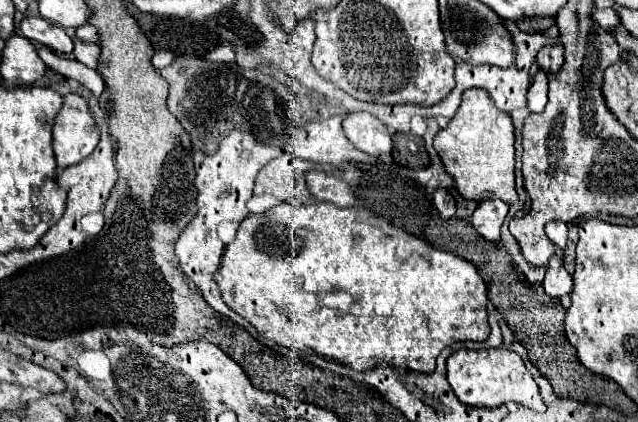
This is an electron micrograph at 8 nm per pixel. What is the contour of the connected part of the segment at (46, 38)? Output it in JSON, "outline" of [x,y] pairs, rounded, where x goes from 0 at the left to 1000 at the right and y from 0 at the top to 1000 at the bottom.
{"outline":[[[36,43],[33,81],[49,100],[64,100],[92,128],[108,128],[116,116],[116,97],[105,85],[105,76],[67,43]]]}

